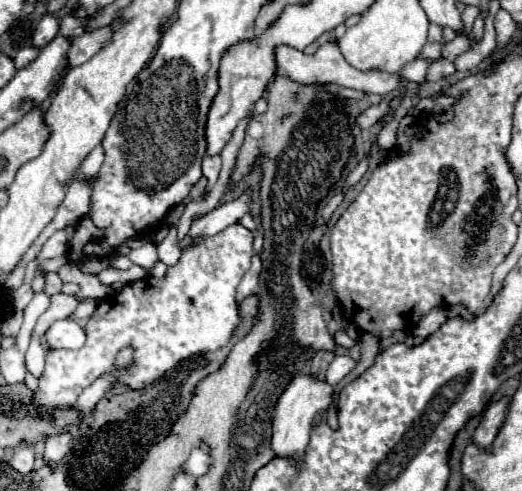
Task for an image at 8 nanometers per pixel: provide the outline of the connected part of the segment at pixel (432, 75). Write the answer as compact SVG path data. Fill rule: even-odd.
M441 57L441 59L437 59L437 61L433 61L433 63L429 65L429 69L427 69L427 83L435 83L435 81L439 81L439 79L443 79L443 77L453 75L453 73L455 73L453 61Z

